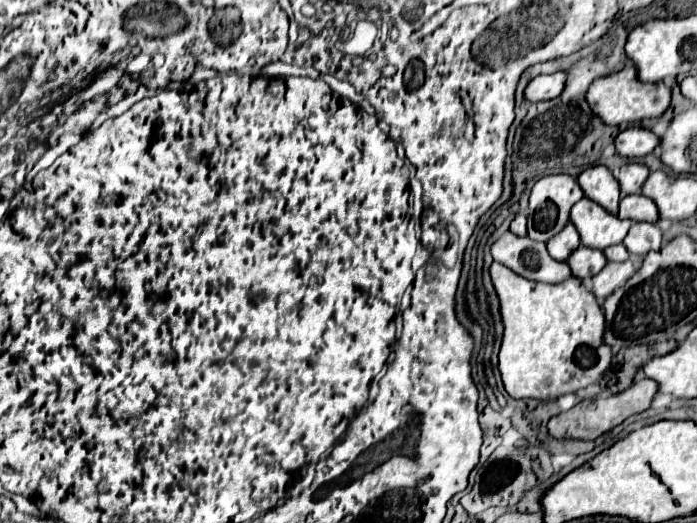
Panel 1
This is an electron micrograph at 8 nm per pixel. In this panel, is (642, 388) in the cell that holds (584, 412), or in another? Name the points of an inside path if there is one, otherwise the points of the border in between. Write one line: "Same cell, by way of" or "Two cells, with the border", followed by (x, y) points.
Same cell, by way of (589, 414)

